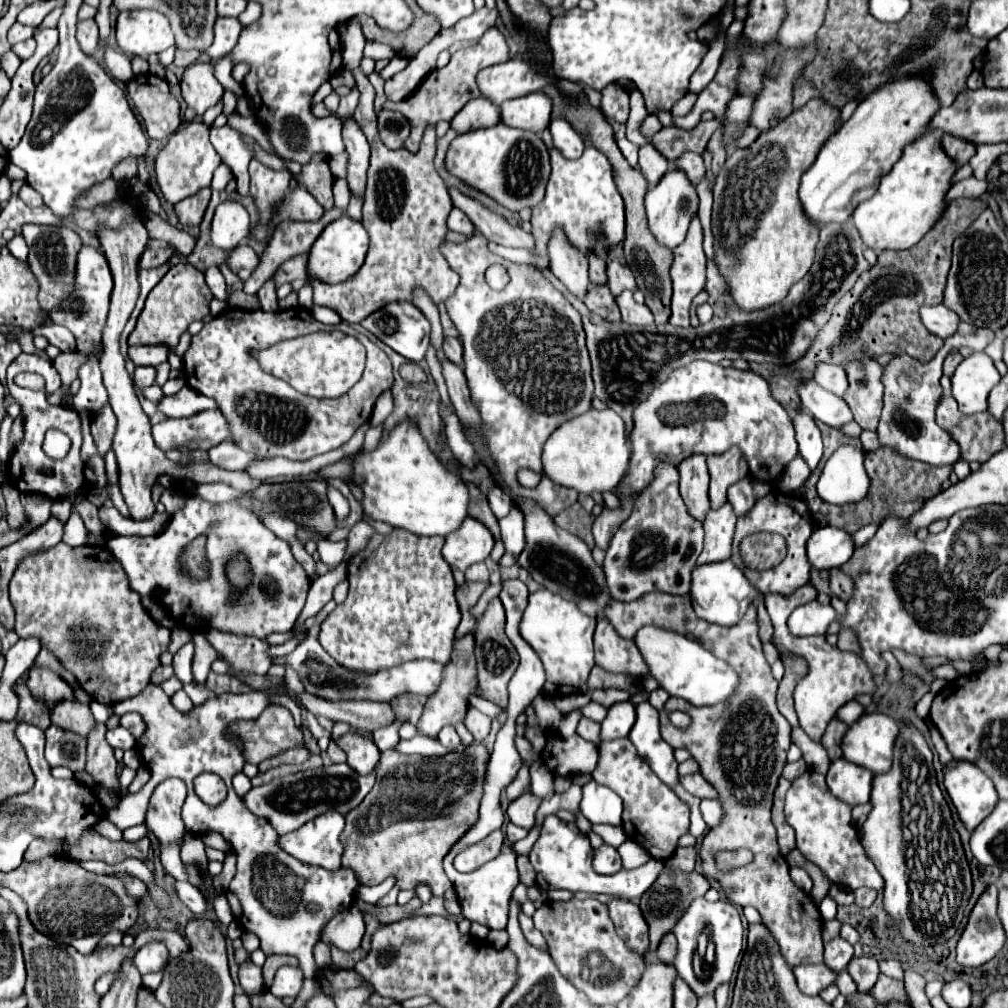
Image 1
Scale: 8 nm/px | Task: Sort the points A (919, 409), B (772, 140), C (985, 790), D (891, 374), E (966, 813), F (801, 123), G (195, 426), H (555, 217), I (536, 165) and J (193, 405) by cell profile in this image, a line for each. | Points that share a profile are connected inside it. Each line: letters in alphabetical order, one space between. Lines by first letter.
A D
B F
C E
G
H
I
J

